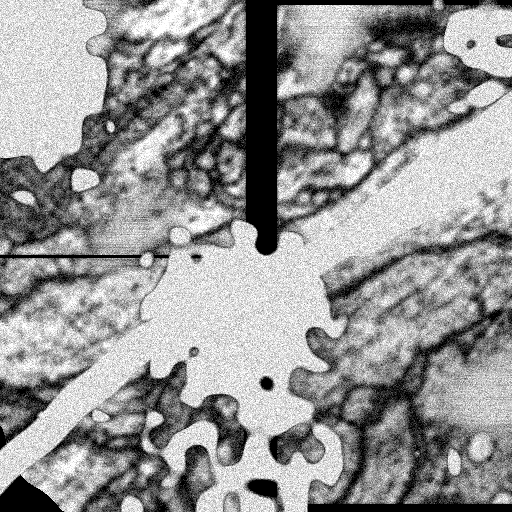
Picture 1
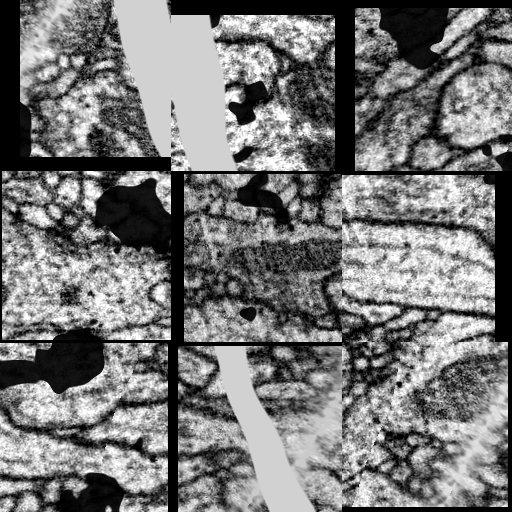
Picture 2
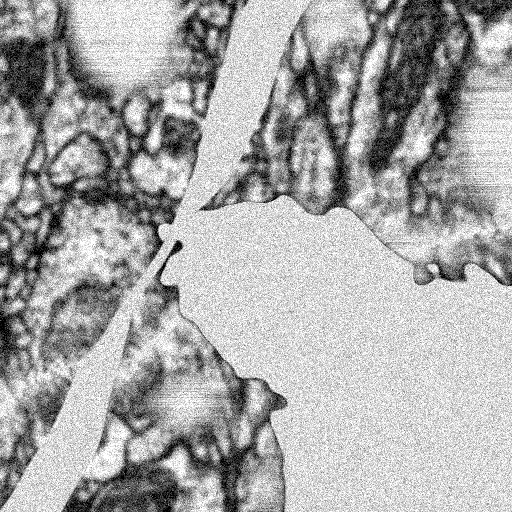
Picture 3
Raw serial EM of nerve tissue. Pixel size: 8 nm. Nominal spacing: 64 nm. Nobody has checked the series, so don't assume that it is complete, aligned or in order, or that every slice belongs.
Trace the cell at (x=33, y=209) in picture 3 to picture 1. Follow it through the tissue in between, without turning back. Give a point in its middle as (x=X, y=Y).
(x=165, y=52)

